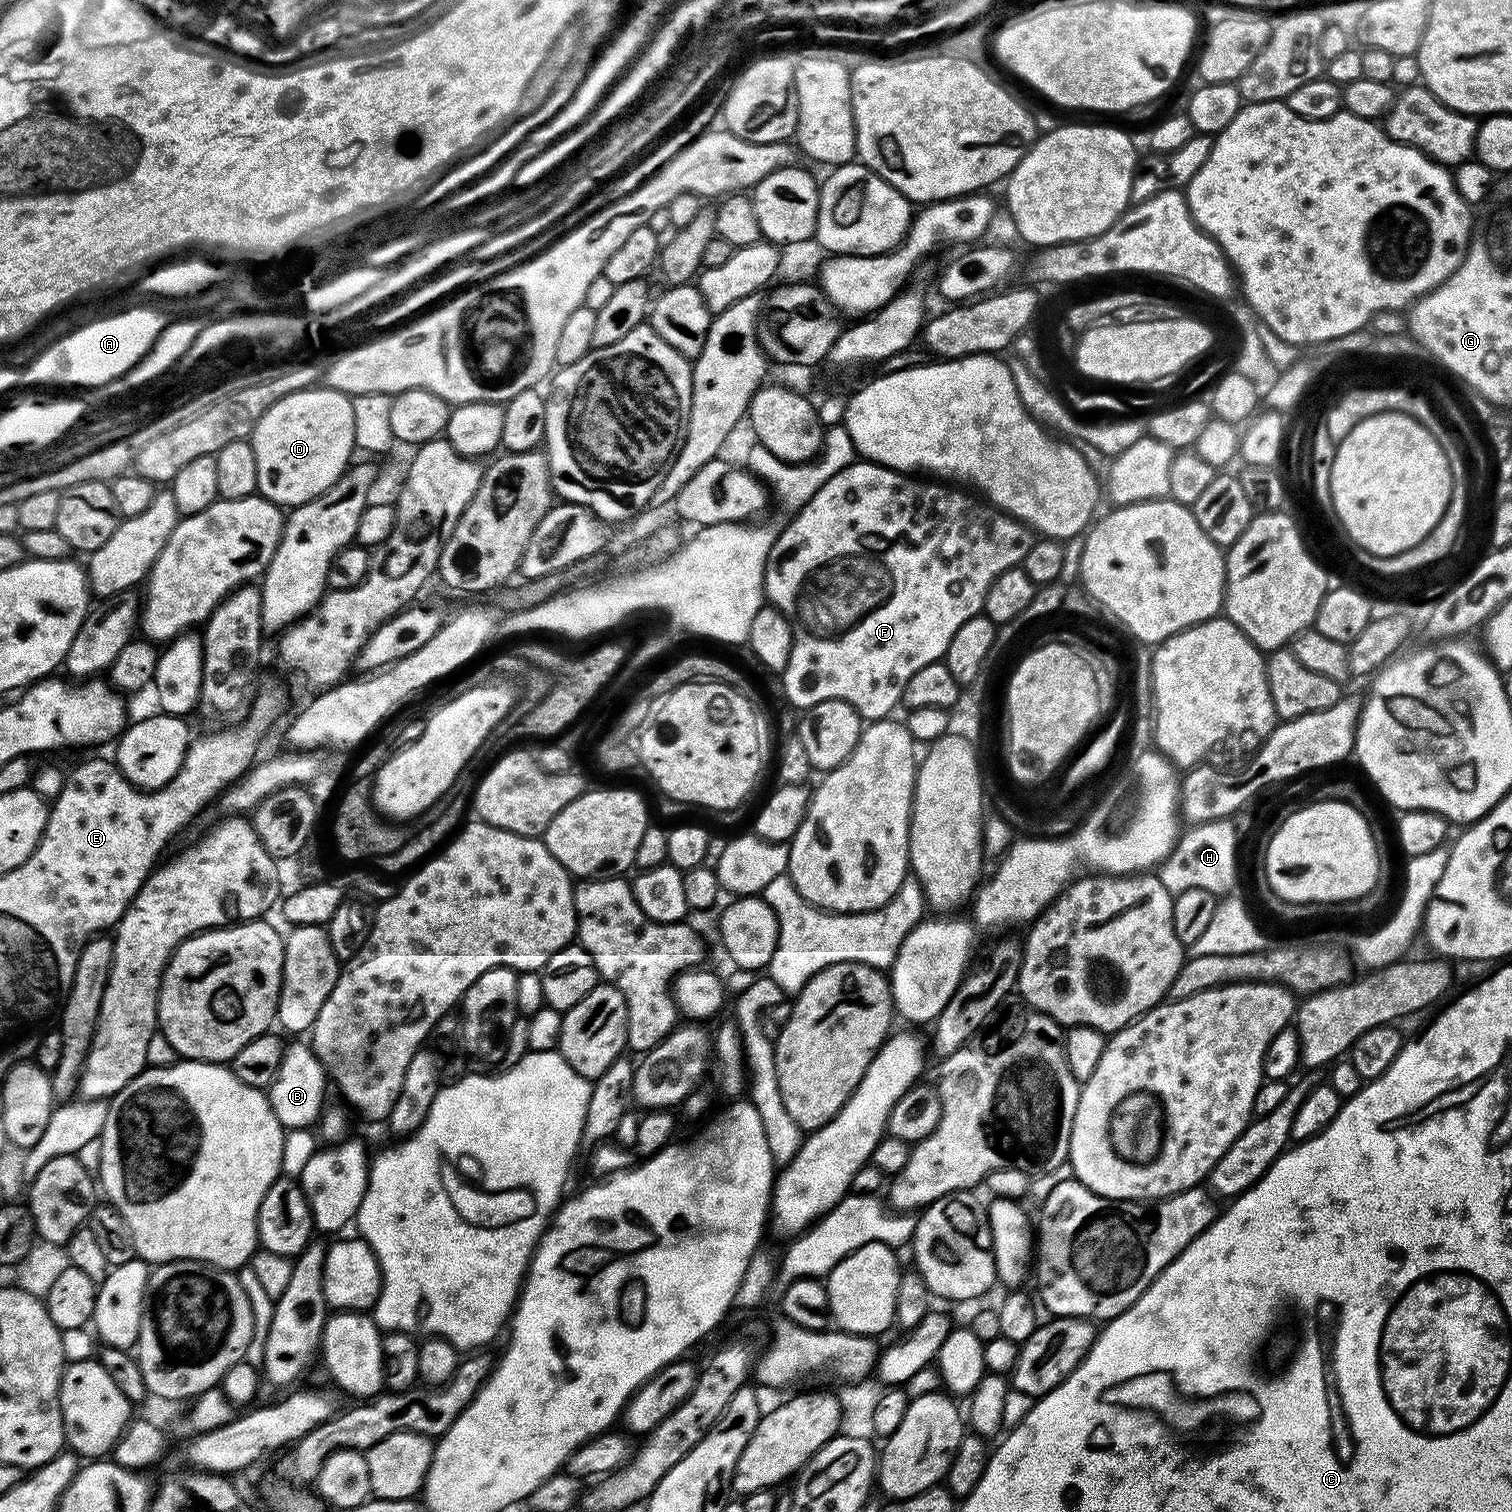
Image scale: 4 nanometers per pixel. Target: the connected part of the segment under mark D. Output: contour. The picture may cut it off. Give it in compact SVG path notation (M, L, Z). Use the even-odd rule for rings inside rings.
M323 386L303 388L301 392L295 392L274 402L274 406L270 406L266 414L262 414L252 431L250 443L254 450L254 462L258 462L256 491L259 495L272 504L280 505L284 510L310 502L328 488L333 488L350 467L352 452L354 453L356 448L352 397L347 392Z

